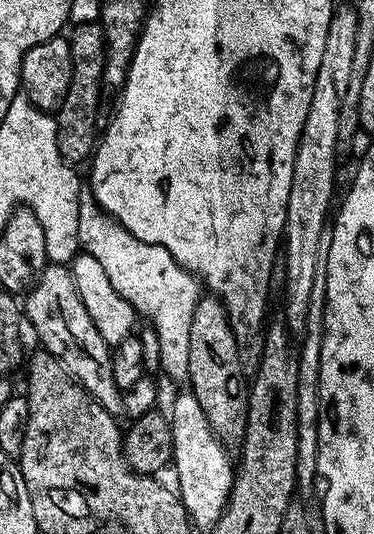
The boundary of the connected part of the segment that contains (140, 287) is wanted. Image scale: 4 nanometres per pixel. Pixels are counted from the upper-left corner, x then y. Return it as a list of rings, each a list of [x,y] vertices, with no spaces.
[[[88,190],[82,191],[79,202],[79,242],[81,251],[91,254],[91,258],[97,259],[103,266],[111,286],[119,290],[121,297],[133,307],[134,313],[140,319],[142,316],[148,327],[155,330],[159,338],[160,371],[165,371],[173,380],[188,381],[187,354],[191,354],[191,314],[195,314],[195,306],[203,295],[203,288],[197,277],[191,275],[183,266],[179,266],[179,262],[175,262],[175,258],[166,248],[135,238],[135,234],[128,232],[117,220],[101,211],[93,193]]]

